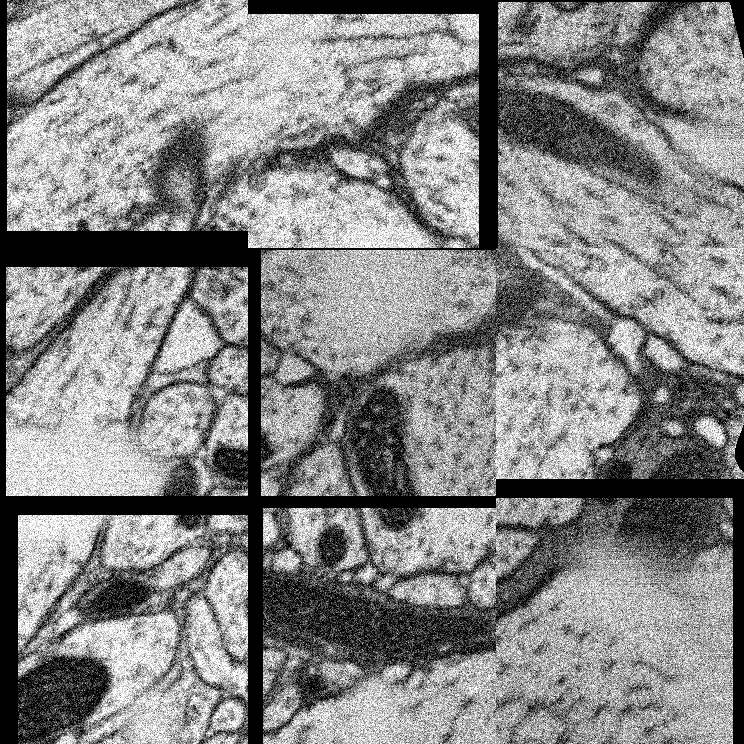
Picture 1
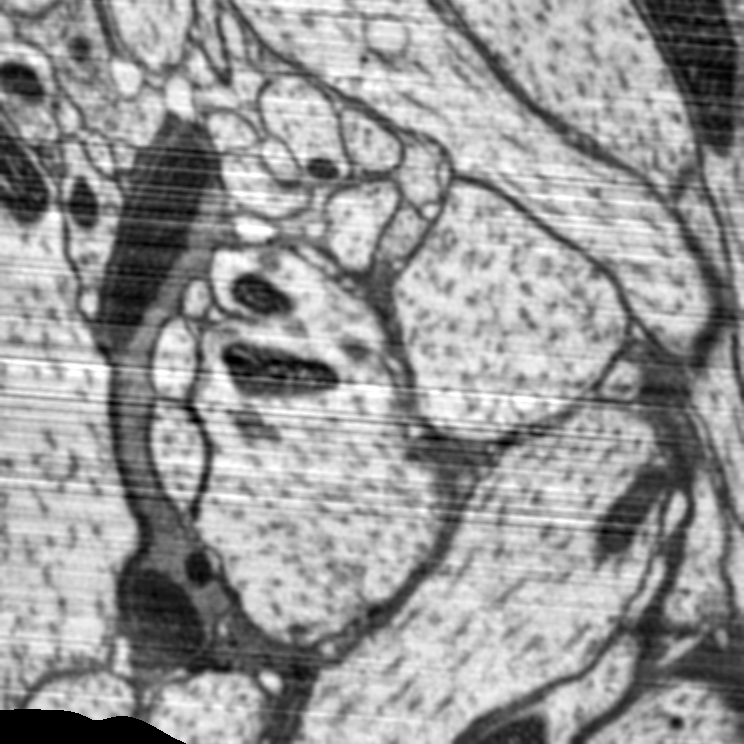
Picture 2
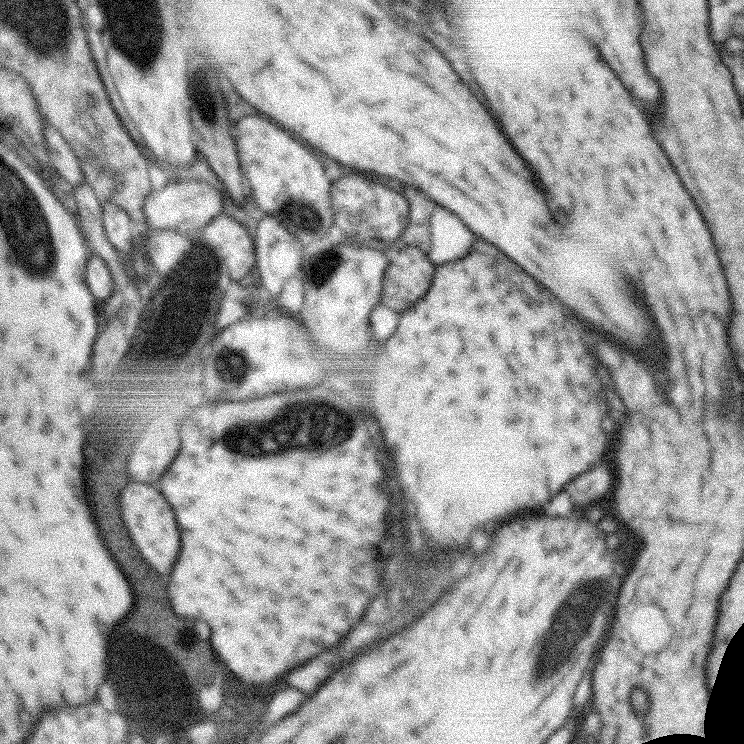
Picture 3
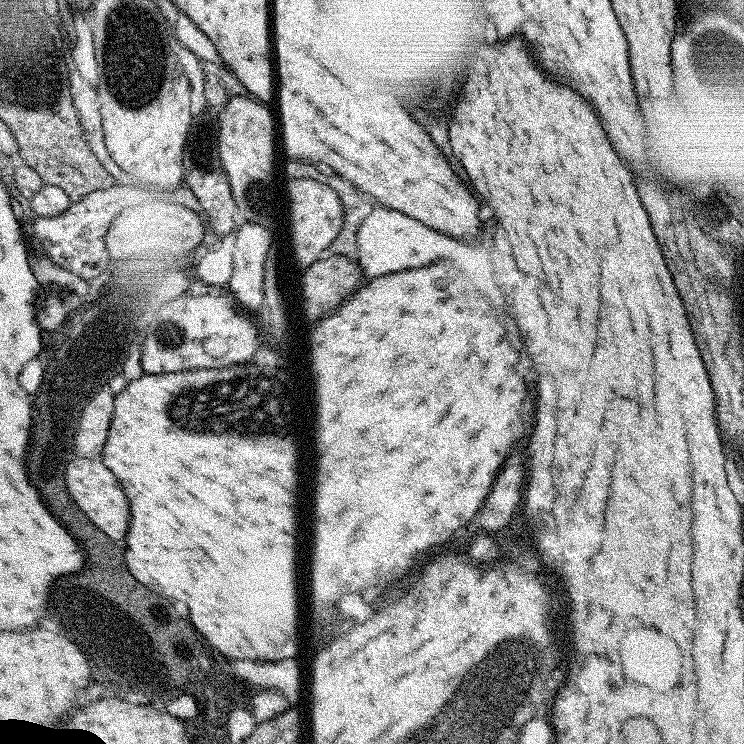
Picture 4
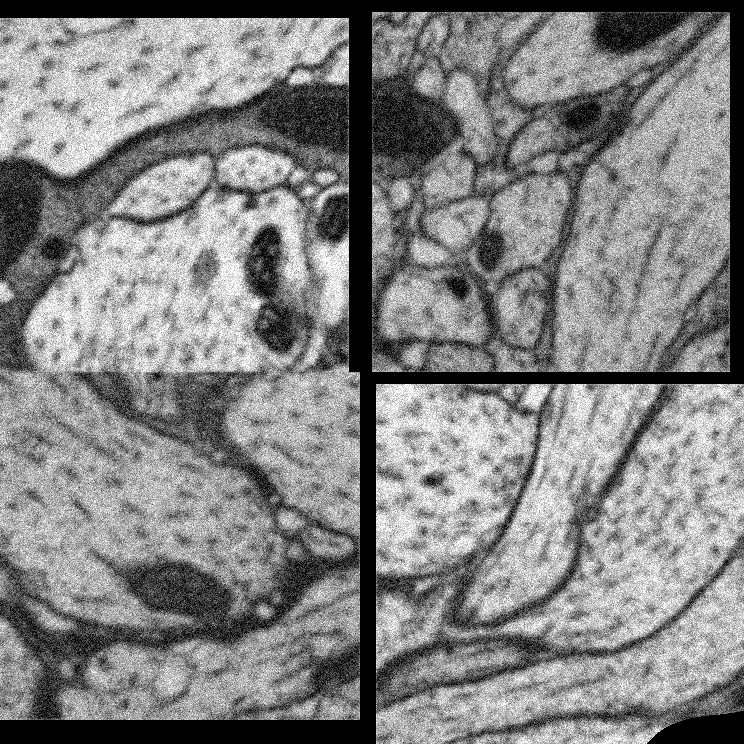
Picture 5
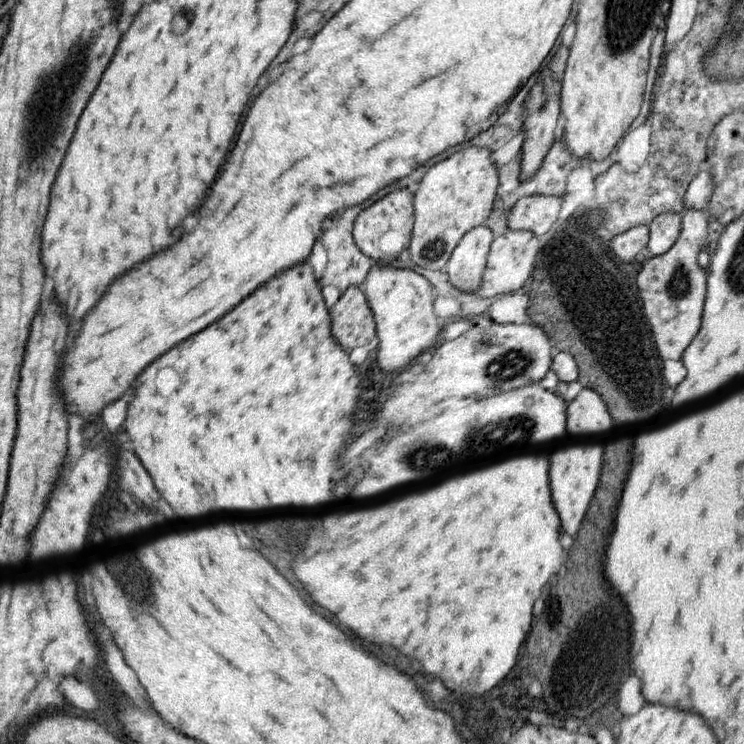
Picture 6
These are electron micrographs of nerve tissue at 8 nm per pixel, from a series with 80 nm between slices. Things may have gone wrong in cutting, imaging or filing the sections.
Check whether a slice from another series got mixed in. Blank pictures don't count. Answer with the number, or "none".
none

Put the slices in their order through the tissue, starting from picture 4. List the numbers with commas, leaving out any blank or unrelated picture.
4, 1, 3, 5, 6, 2

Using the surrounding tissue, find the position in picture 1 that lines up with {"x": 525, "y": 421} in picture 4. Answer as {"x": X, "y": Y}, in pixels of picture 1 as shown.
{"x": 304, "y": 166}

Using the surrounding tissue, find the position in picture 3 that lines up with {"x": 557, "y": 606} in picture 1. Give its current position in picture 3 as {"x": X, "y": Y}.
{"x": 90, "y": 578}

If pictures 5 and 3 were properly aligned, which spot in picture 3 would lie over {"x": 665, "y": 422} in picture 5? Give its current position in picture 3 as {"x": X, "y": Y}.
{"x": 511, "y": 109}

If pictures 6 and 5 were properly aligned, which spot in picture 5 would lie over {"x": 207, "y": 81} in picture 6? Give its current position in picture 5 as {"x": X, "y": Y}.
{"x": 700, "y": 428}

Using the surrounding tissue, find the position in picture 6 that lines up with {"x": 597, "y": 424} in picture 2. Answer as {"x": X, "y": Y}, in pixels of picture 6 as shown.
{"x": 146, "y": 514}

